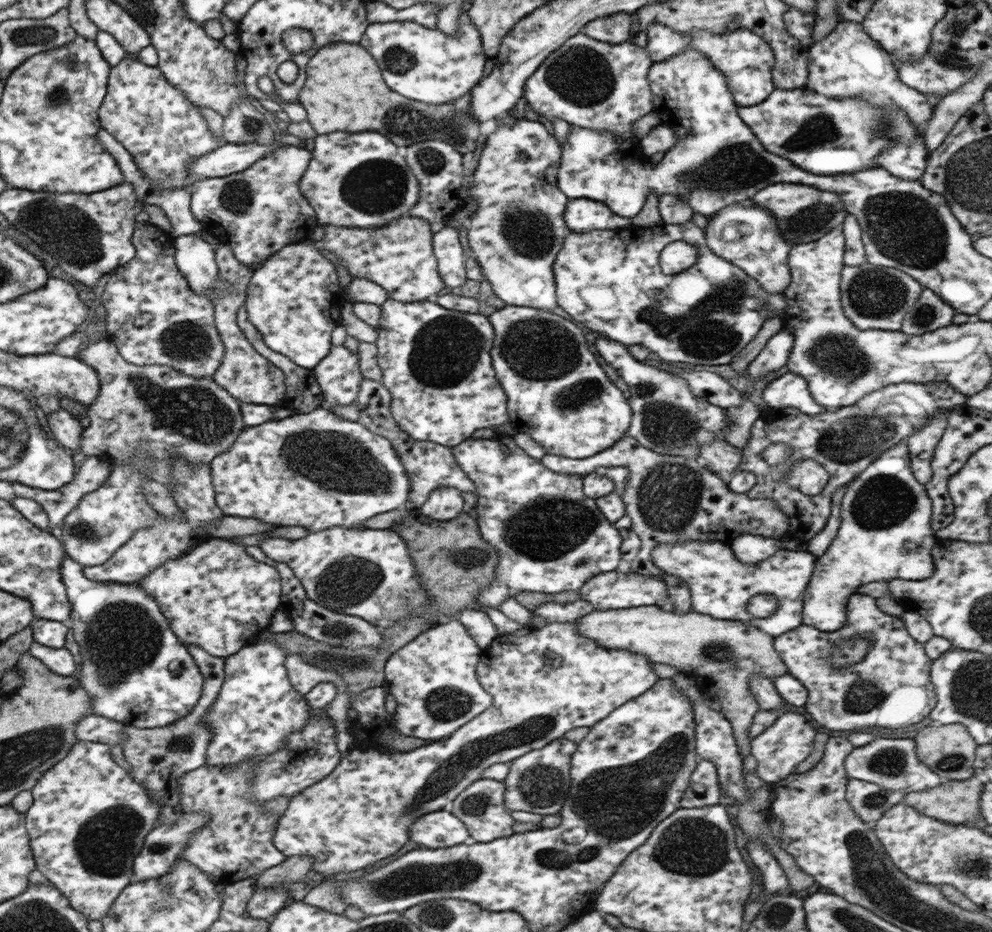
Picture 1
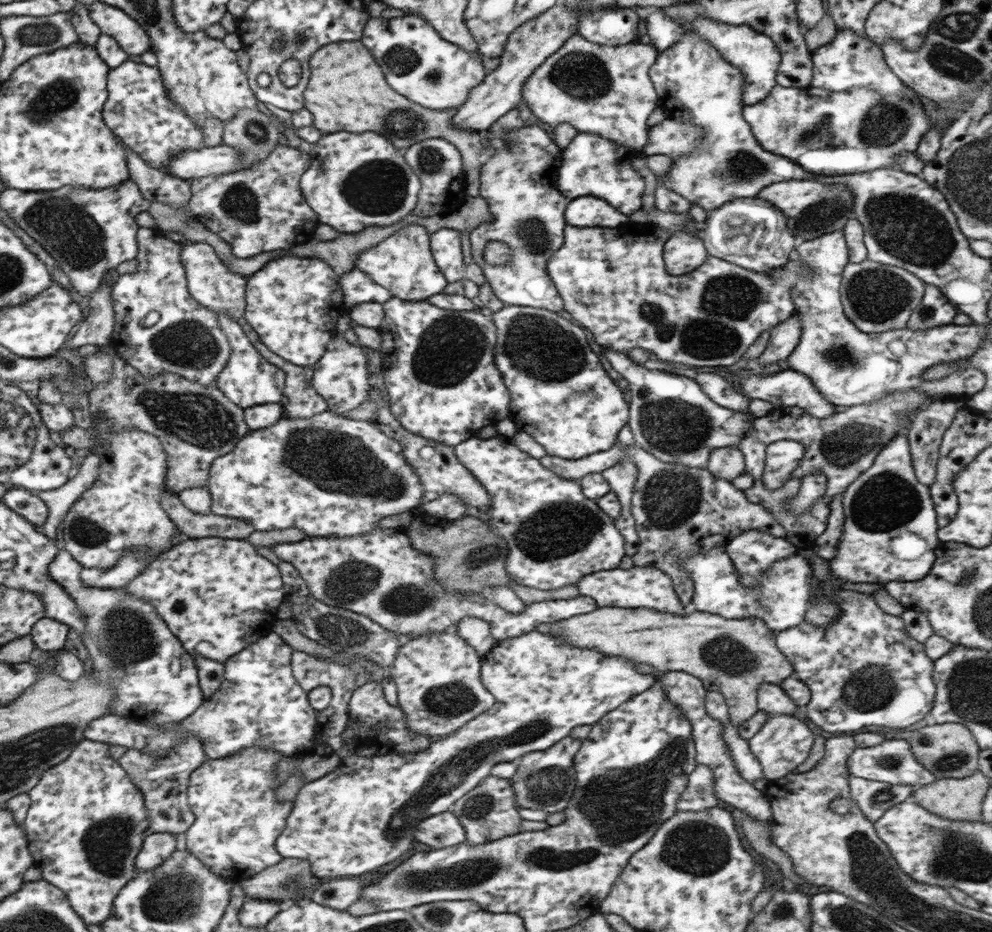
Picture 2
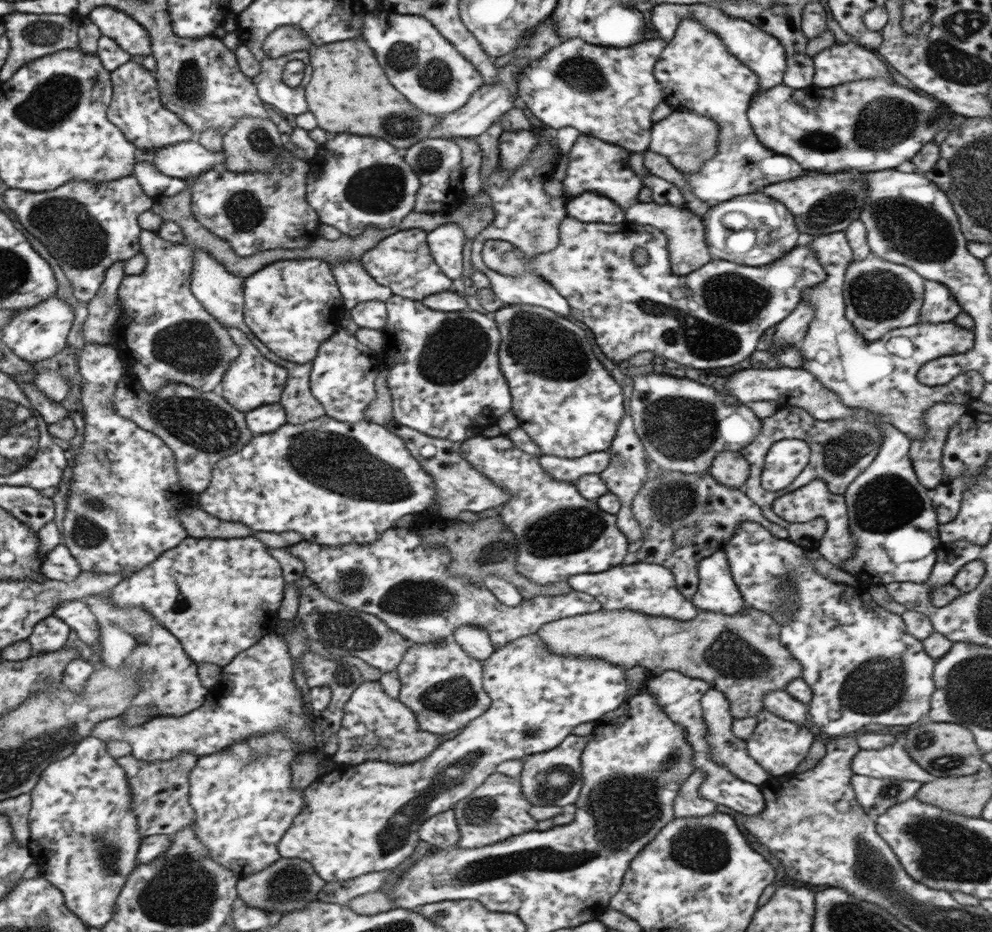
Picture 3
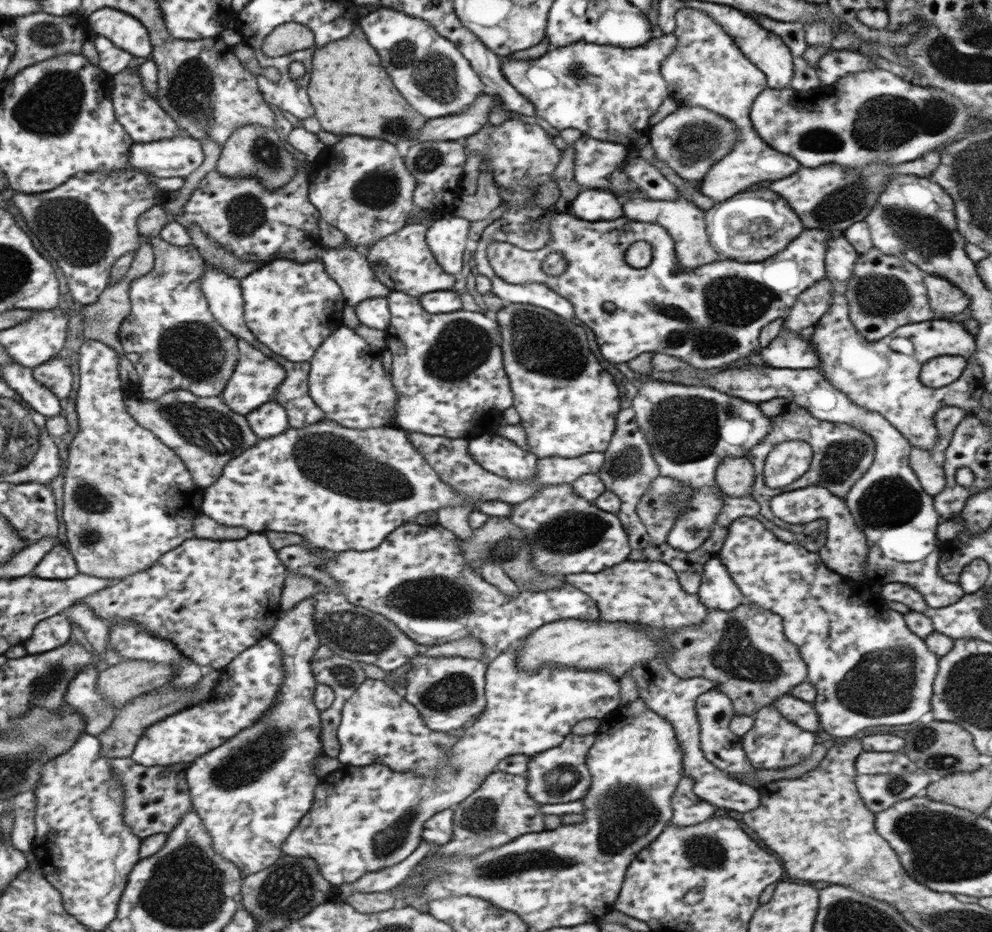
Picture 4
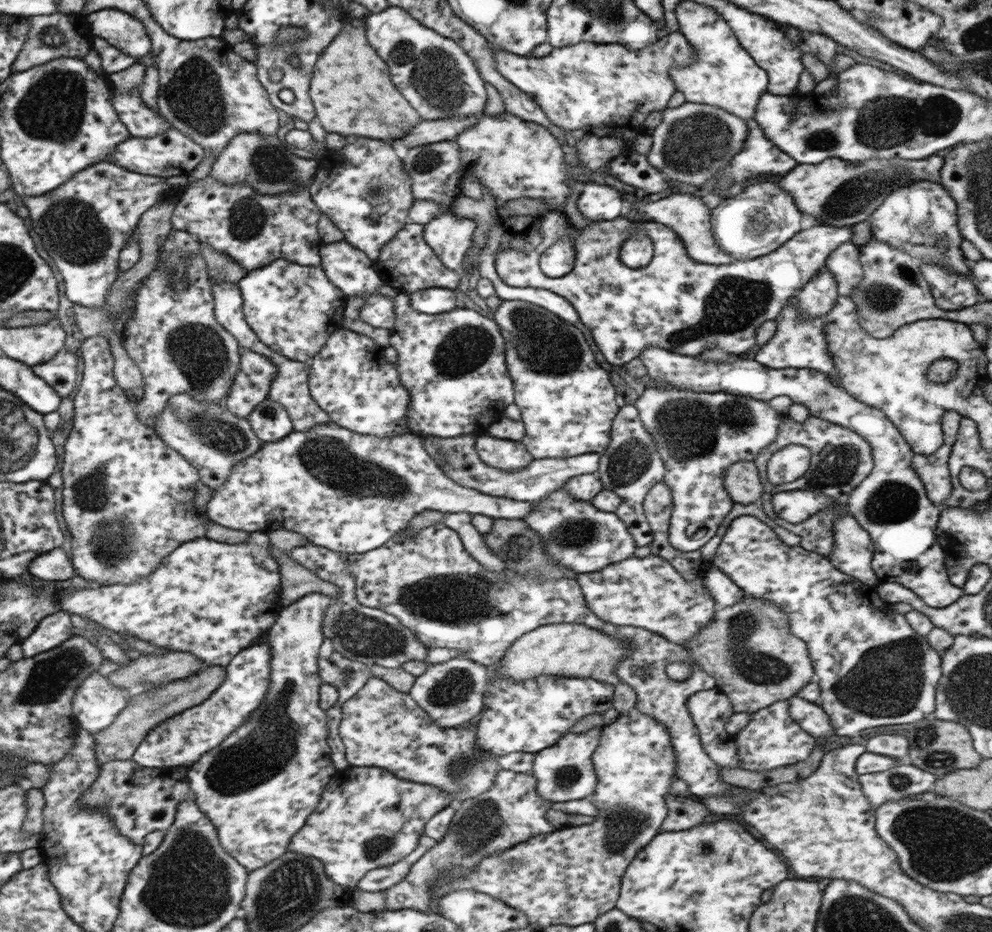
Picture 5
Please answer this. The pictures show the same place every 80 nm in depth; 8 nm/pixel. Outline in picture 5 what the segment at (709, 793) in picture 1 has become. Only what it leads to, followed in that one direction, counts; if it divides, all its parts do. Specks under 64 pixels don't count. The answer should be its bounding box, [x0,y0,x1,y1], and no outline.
[659,778,708,832]

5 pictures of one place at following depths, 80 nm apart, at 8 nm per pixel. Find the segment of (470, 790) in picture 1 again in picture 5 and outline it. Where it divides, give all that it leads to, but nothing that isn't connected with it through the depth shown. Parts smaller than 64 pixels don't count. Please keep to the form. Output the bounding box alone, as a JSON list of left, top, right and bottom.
[384,770,557,912]

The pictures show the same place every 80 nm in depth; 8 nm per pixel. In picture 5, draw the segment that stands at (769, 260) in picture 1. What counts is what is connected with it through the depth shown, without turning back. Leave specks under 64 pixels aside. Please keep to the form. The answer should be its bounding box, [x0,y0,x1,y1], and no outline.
[710,182,801,261]

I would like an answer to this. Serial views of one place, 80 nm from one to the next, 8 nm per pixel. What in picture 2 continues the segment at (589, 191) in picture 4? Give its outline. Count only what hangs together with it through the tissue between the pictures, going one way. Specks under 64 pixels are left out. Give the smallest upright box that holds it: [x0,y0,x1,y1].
[564,196,629,230]

